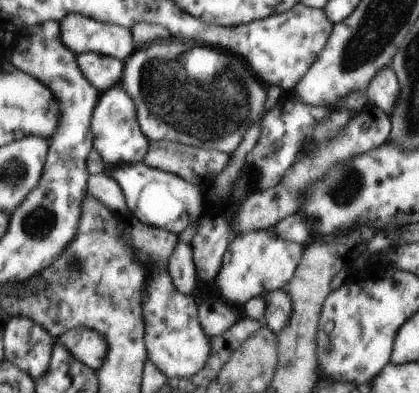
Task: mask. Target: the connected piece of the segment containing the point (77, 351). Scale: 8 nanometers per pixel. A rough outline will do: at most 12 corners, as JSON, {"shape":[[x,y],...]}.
{"shape":[[74,327],[58,337],[70,354],[98,370],[107,342],[97,330]]}

